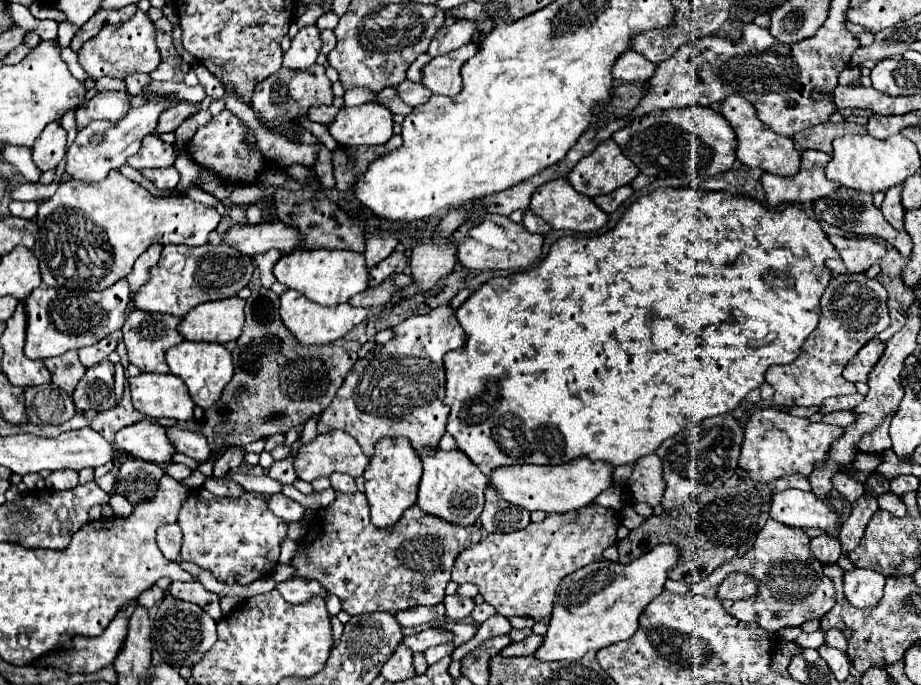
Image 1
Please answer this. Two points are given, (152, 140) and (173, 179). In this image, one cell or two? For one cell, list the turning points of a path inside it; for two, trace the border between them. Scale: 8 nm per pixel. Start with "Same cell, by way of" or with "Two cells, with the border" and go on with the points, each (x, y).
Two cells, with the border (139, 170), (148, 168), (160, 169), (174, 166)

